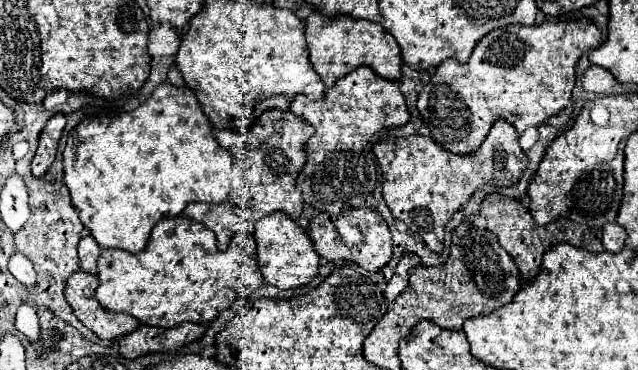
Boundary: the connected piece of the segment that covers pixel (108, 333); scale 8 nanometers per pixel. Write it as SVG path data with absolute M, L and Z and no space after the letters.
M76 271L66 281L66 299L76 317L92 329L100 339L118 339L124 333L132 333L138 327L138 319L124 313L112 313L96 299L98 277L94 273Z

